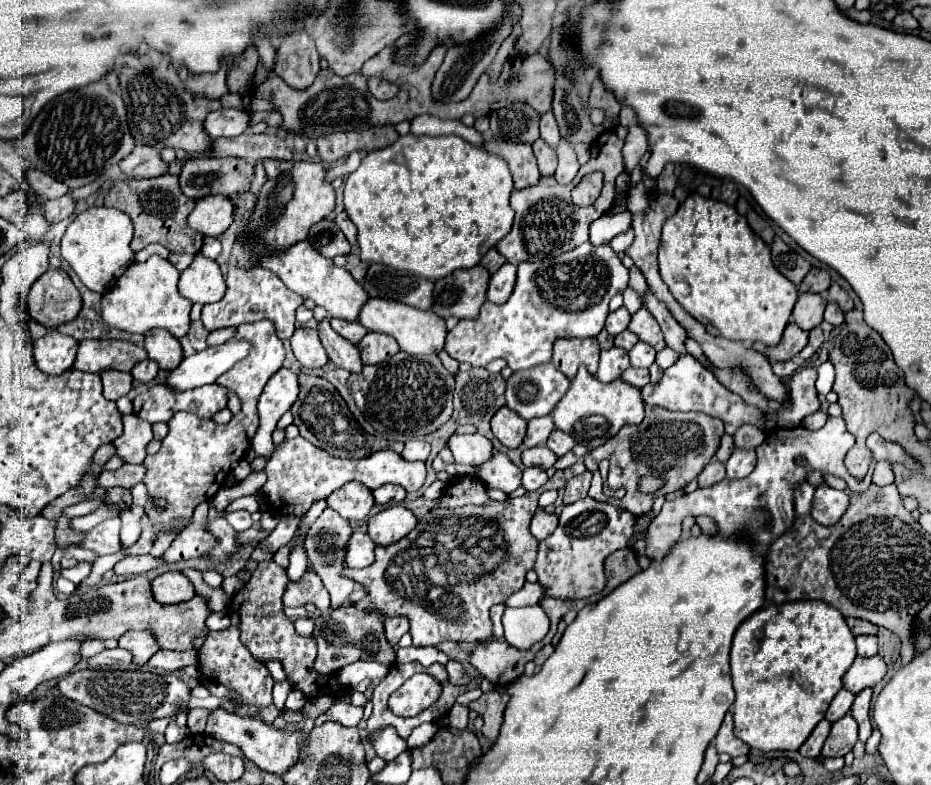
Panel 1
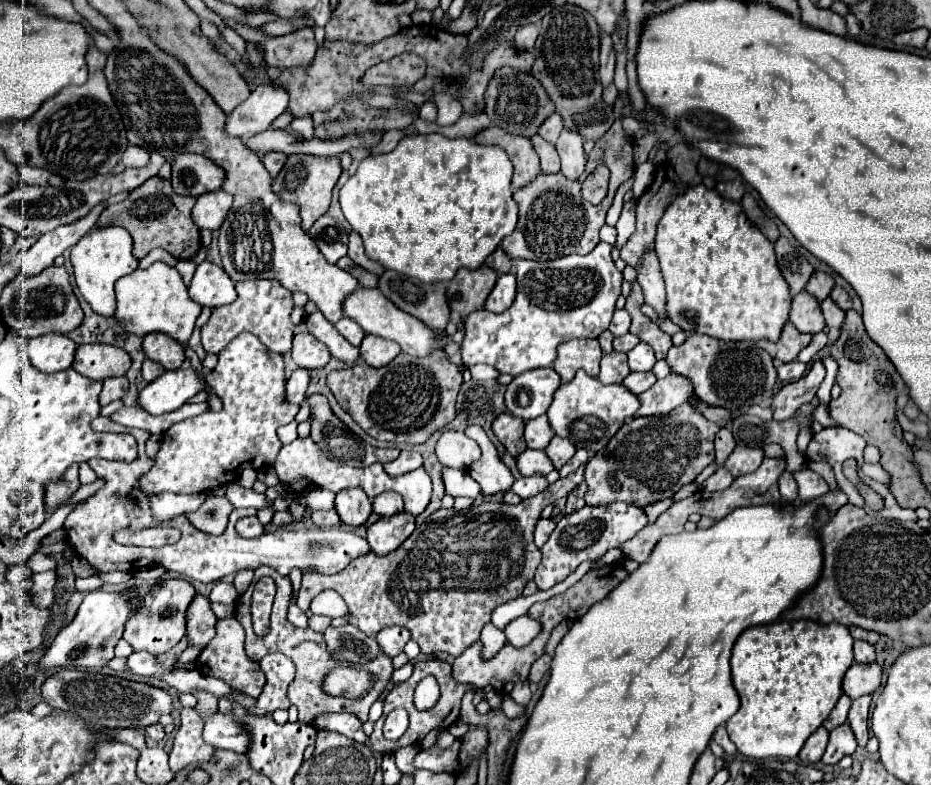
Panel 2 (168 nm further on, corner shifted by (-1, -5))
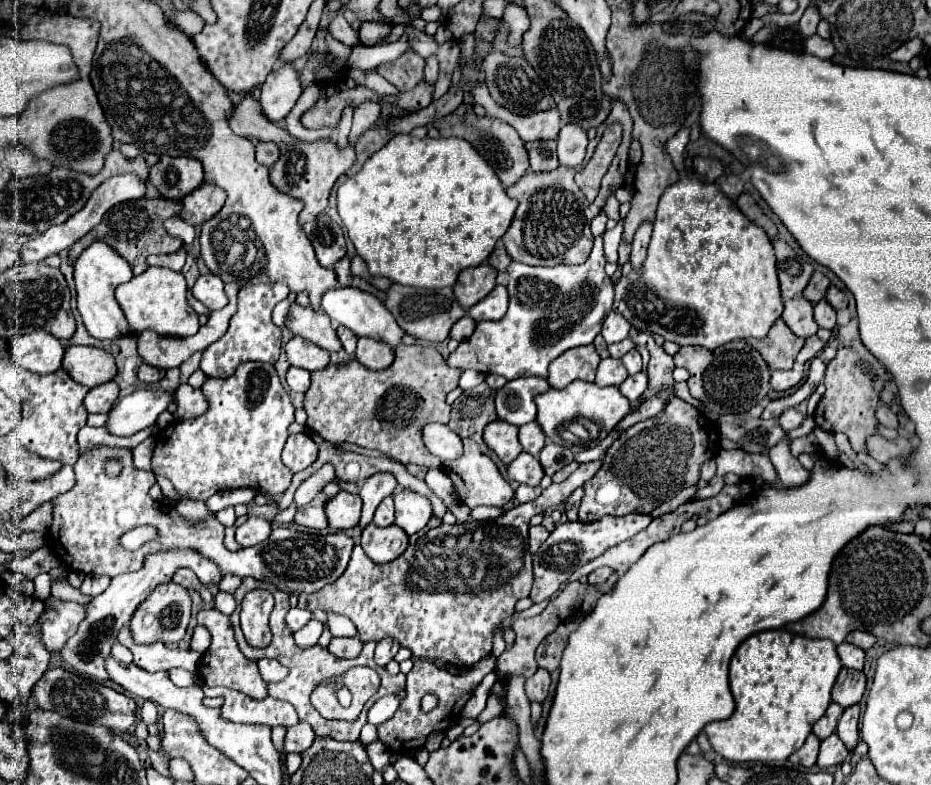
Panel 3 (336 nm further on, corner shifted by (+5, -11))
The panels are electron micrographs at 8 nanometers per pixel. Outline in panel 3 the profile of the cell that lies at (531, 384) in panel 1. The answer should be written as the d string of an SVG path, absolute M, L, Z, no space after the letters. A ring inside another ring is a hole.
M522 376L510 380L496 394L496 414L500 420L518 427L536 420L534 396L550 386L540 376Z

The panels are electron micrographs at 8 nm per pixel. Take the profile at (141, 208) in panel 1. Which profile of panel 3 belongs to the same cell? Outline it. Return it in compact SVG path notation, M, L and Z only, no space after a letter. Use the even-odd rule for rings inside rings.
M140 198L140 200L130 200L130 202L122 202L114 208L110 208L110 212L106 212L106 216L102 218L102 222L90 230L84 238L80 238L72 248L70 248L70 254L68 254L68 260L70 264L76 262L76 258L96 240L102 240L104 244L108 244L110 248L114 248L116 252L120 252L120 256L132 266L132 272L138 276L142 274L148 264L146 264L146 258L150 254L170 254L170 252L176 252L180 246L182 246L182 240L178 238L172 238L166 234L162 222L166 218L172 218L172 216L178 216L182 204L176 202L176 200L166 200L166 198Z

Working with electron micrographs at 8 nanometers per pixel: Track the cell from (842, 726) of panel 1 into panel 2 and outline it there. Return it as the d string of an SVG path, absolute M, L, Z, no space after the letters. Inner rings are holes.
M848 722L840 724L838 728L834 728L830 732L830 742L828 742L828 748L822 756L822 762L824 764L838 764L844 756L852 756L856 748L858 748L858 744L856 744L852 728L848 726Z

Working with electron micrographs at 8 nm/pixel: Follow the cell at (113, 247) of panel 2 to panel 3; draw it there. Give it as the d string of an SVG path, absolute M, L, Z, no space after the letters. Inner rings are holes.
M94 242L76 260L74 282L76 282L76 292L78 292L78 312L84 320L84 326L90 332L90 336L94 336L98 340L118 340L122 336L128 336L130 326L128 326L128 320L126 320L122 308L118 306L118 302L114 298L114 290L116 290L116 286L128 282L132 276L134 274L132 274L130 264L126 264L126 260L116 250L106 246L104 242Z

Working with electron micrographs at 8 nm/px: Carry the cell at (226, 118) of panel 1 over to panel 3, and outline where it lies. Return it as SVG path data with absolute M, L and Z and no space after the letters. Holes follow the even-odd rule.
M280 64L268 78L266 82L262 84L260 88L260 106L264 110L264 114L272 120L272 122L278 122L282 118L288 116L288 112L294 108L296 100L300 98L302 94L302 84L298 82L298 70L294 68L294 64Z

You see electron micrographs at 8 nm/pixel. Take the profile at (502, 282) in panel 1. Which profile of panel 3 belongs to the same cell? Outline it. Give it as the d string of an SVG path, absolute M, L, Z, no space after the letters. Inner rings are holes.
M496 286L484 300L470 308L470 316L476 322L500 320L508 310L508 290L506 286Z

